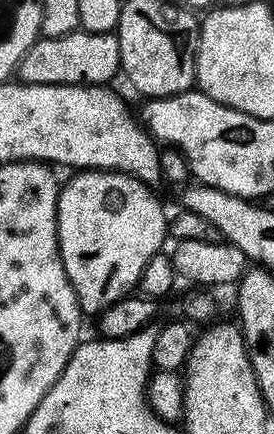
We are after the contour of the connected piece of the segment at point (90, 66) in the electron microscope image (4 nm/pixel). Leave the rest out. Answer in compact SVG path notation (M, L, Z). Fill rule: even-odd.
M78 31L62 37L41 37L25 53L19 66L20 80L26 85L104 85L121 73L119 39L116 32Z

